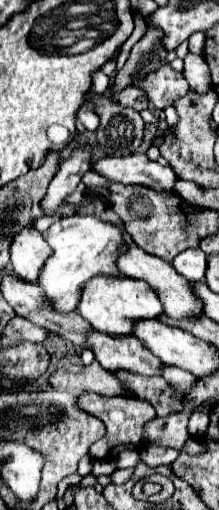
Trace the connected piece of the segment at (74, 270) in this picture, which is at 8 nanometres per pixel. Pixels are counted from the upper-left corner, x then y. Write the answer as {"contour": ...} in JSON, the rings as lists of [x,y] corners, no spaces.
{"contour":[[[91,215],[63,217],[49,227],[47,243],[53,253],[47,257],[43,269],[39,271],[37,285],[49,299],[47,305],[59,315],[71,313],[77,307],[81,287],[87,279],[95,275],[119,275],[115,259],[125,249],[125,245],[119,227],[111,223],[103,223]]]}

